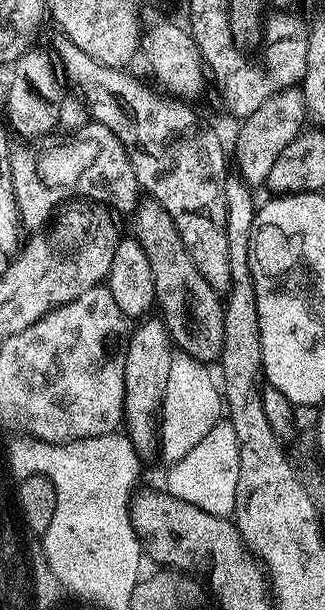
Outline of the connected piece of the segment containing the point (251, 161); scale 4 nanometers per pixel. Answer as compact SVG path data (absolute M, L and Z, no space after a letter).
M291 86L266 96L264 106L260 106L260 110L241 121L242 129L238 132L238 170L247 184L265 185L276 158L280 158L280 150L284 150L284 146L288 146L288 142L292 142L292 138L296 138L303 131L307 123L305 120L308 120L306 98L301 87Z

